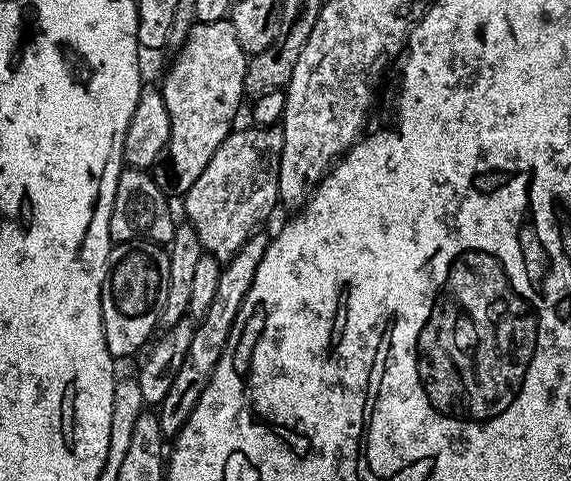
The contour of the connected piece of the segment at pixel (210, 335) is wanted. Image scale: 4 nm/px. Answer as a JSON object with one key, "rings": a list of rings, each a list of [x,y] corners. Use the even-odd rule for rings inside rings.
{"rings":[[[264,233],[252,235],[222,266],[219,285],[216,286],[215,297],[212,298],[210,308],[206,315],[196,320],[191,346],[187,349],[187,357],[183,357],[183,365],[179,365],[179,373],[175,373],[175,382],[171,384],[171,390],[167,392],[167,397],[156,408],[155,414],[161,434],[165,437],[175,437],[187,425],[187,417],[195,409],[203,389],[207,389],[207,381],[219,365],[219,357],[223,357],[223,349],[229,340],[231,329],[235,325],[235,317],[243,305],[243,297],[247,297],[247,289],[251,289],[251,281],[255,281],[255,273],[259,270],[259,261],[263,261],[263,253],[267,253],[270,236]]]}

